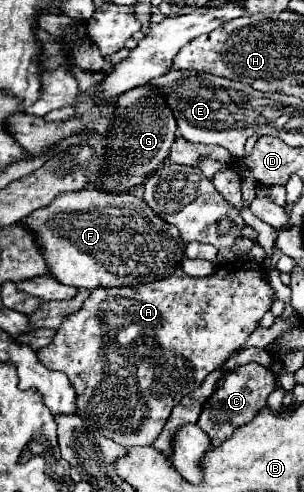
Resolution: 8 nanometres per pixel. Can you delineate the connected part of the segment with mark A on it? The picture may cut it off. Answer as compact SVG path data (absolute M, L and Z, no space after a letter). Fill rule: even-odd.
M237 258L233 262L217 266L217 270L211 276L205 276L205 278L191 278L185 272L181 272L181 268L179 268L175 274L171 274L171 276L167 276L163 280L151 282L151 284L133 284L133 286L125 286L125 288L95 288L91 292L91 296L85 300L83 308L73 312L73 314L69 314L63 320L63 324L57 330L53 342L37 352L37 360L43 366L47 366L49 370L63 370L67 374L69 382L73 384L73 388L77 392L77 416L81 416L85 420L85 424L89 424L89 428L97 428L97 432L101 432L103 436L115 440L123 448L151 446L157 440L157 436L161 434L161 430L163 430L173 406L183 396L187 396L189 392L199 388L209 372L213 372L217 366L221 366L237 348L241 348L245 344L249 334L255 330L257 322L263 318L265 312L269 312L271 296L273 296L273 288L265 280L265 272L263 272L261 264L255 264L255 262L243 260L243 258Z

